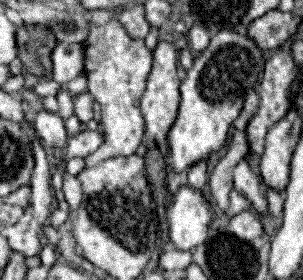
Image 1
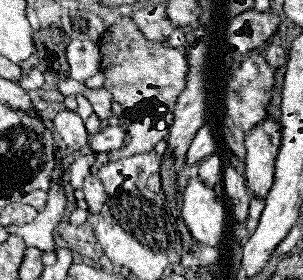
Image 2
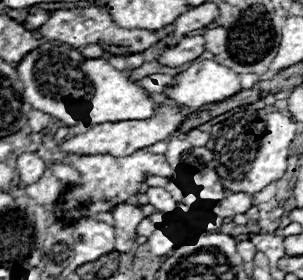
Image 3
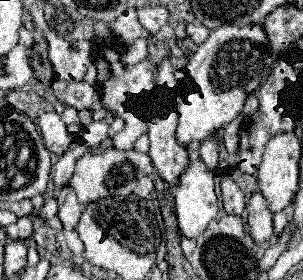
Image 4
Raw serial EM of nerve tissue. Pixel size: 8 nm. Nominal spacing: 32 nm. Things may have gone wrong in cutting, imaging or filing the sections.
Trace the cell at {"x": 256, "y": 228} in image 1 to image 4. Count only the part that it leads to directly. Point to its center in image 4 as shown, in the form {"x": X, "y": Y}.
{"x": 232, "y": 226}

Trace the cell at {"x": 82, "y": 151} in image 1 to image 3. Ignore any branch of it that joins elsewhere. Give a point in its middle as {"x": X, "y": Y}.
{"x": 162, "y": 200}

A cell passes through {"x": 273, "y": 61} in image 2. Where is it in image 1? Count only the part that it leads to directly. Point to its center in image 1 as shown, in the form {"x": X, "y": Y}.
{"x": 301, "y": 52}

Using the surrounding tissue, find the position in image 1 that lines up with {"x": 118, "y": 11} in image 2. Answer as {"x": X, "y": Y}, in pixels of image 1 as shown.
{"x": 105, "y": 12}

